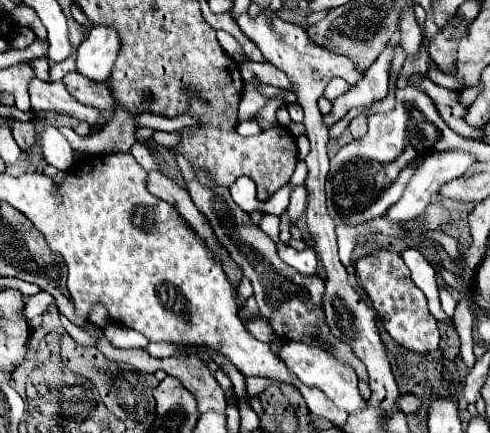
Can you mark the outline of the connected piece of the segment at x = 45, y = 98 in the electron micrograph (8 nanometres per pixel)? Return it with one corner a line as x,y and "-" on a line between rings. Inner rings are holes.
31,79
29,83
29,97
31,97
31,109
33,111
57,111
61,115
75,117
79,121
85,121
93,127
103,127
107,121
99,115
97,109
79,103
71,93
65,89
61,81
45,83
41,79

